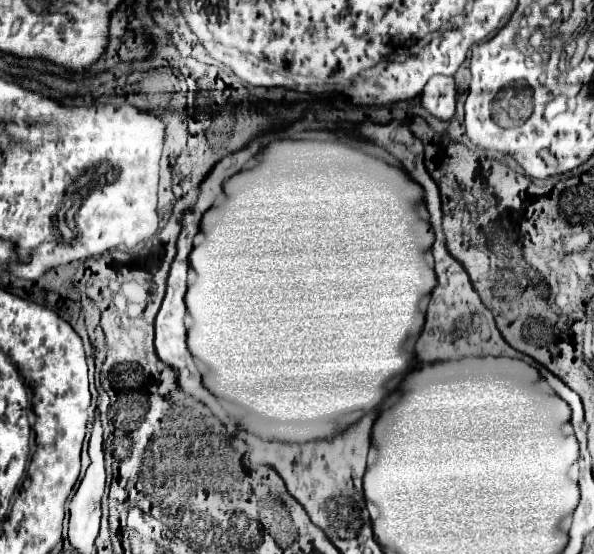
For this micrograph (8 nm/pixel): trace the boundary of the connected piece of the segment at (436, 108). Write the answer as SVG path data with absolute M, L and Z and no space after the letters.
M433 77L423 89L421 105L437 119L449 119L455 115L457 89L453 77Z

